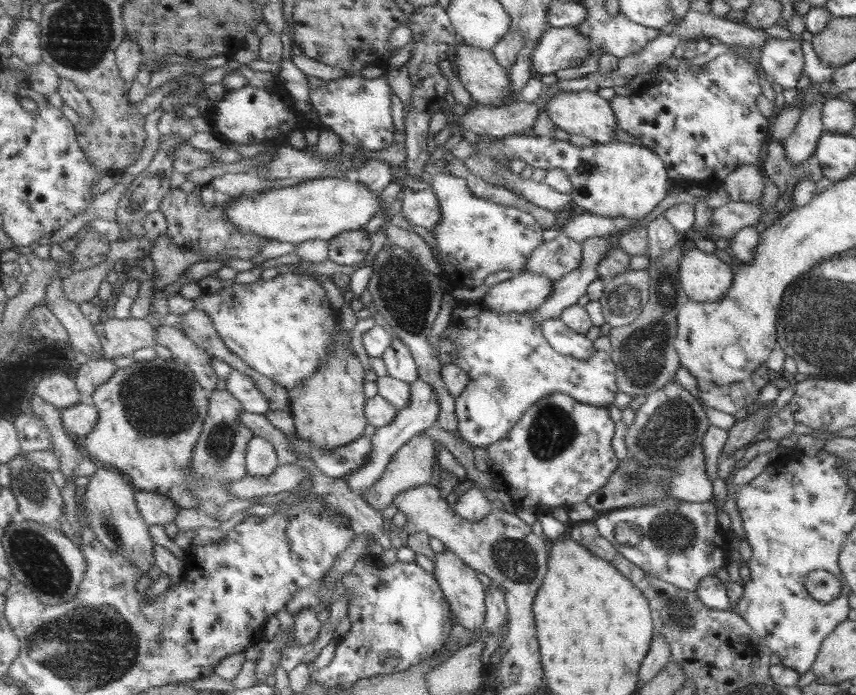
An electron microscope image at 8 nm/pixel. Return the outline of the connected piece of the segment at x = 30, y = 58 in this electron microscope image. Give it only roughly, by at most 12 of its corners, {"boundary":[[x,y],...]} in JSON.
{"boundary":[[16,21],[9,44],[28,64],[43,61],[41,23]]}

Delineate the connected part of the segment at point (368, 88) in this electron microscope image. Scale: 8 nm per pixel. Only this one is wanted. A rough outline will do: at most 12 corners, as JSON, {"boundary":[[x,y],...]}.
{"boundary":[[389,71],[312,85],[322,124],[386,150],[399,139]]}

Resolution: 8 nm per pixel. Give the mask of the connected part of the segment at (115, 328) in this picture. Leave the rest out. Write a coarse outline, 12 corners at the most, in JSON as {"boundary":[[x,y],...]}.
{"boundary":[[103,318],[106,359],[158,346],[149,318]]}

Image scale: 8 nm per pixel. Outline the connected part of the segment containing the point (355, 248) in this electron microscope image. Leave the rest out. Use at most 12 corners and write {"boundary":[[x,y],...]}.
{"boundary":[[346,231],[330,241],[332,261],[356,266],[368,260],[372,233]]}

